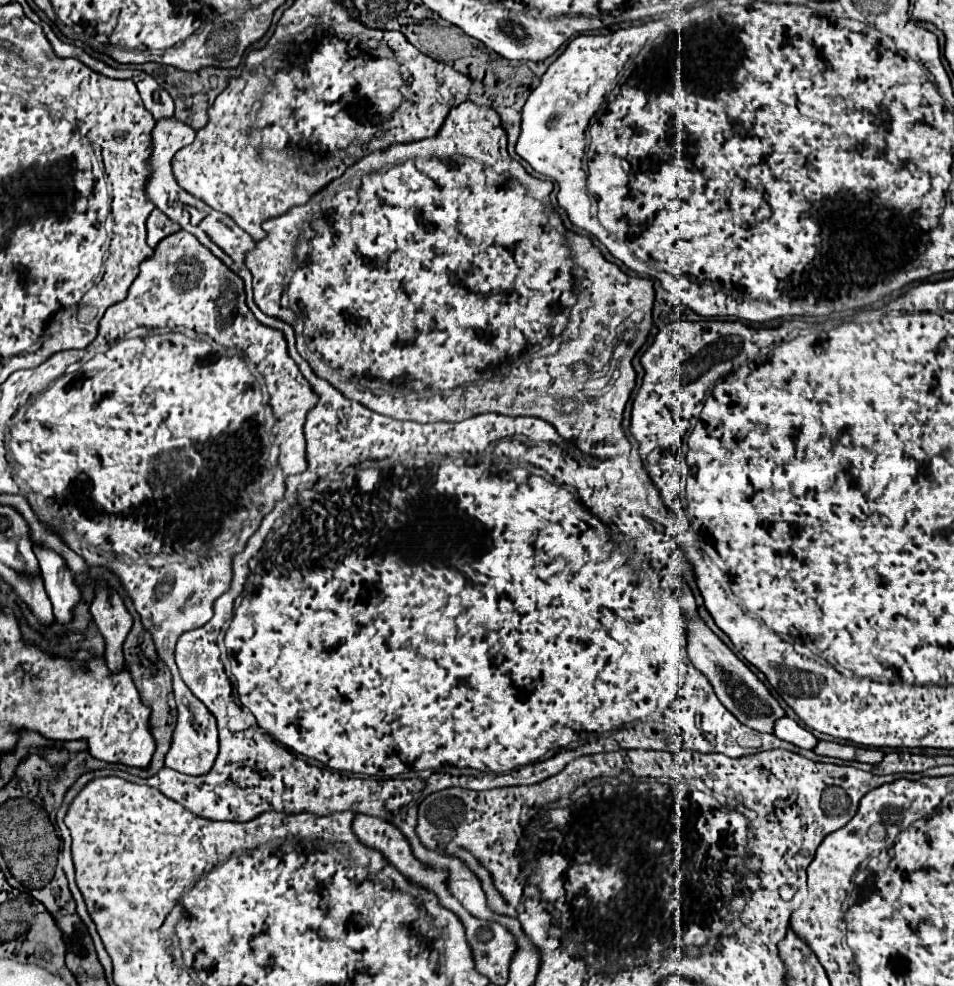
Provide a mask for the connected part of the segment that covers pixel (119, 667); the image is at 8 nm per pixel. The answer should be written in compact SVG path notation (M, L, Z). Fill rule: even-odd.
M99 588L93 604L91 614L97 624L99 634L105 640L105 662L107 668L115 672L123 672L125 660L123 660L123 642L131 630L133 618L123 606L123 600L117 592L111 592L107 588Z

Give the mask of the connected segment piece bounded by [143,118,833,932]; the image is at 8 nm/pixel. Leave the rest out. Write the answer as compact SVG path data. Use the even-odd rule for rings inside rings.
M165 118L165 120L159 120L159 122L157 122L157 124L155 124L155 128L153 128L153 130L151 130L151 136L153 136L153 138L151 138L151 156L149 156L149 160L147 160L147 168L149 168L149 170L151 170L151 172L149 172L149 174L151 174L151 176L147 176L147 184L145 184L145 196L147 196L147 200L149 200L149 202L153 202L153 204L155 204L155 206L157 206L157 208L159 208L159 210L161 210L161 212L165 212L165 214L167 214L167 216L169 216L169 218L171 218L171 220L173 220L173 222L177 222L177 224L179 224L179 226L181 226L181 228L183 228L183 230L187 230L187 232L191 232L191 234L195 234L195 236L197 236L197 238L199 238L199 242L201 242L201 244L205 244L205 246L209 246L209 248L211 248L211 252L215 252L215 256L219 256L219 258L221 258L221 260L223 260L223 262L225 262L225 264L227 264L227 266L229 266L229 268L231 268L231 270L233 270L233 272L237 272L237 274L239 274L239 276L241 276L241 278L243 278L243 280L245 280L245 292L247 292L247 306L249 306L249 308L251 308L251 312L253 312L253 314L255 314L255 318L257 318L257 320L259 320L259 322L261 322L261 324L267 324L267 326L269 326L269 327L271 327L271 328L275 328L275 329L279 329L279 330L283 330L283 334L285 334L285 336L287 336L287 342L289 342L289 356L291 356L291 358L293 358L293 360L295 360L295 362L297 362L297 364L299 364L299 370L301 370L301 372L303 372L303 376L305 376L305 378L307 378L307 380L309 380L309 382L311 382L311 384L313 384L313 388L315 388L315 390L317 390L317 392L319 392L319 394L321 394L321 398L319 398L319 404L317 404L317 406L315 406L315 408L313 408L313 412L309 412L309 414L307 414L307 422L305 422L305 438L307 438L307 462L309 462L309 468L307 468L307 470L305 470L305 472L303 472L303 474L299 474L299 476L289 476L289 478L287 478L287 496L285 496L285 500L286 500L286 501L287 501L287 503L288 503L288 505L289 505L289 507L293 507L293 508L291 508L291 510L289 510L289 512L287 512L287 514L285 514L285 510L287 510L287 504L283 504L283 500L281 500L281 502L277 502L277 506L275 506L275 508L273 508L273 512L269 512L269 514L267 514L267 516L265 516L265 518L263 518L263 522L261 522L261 528L259 528L259 530L257 530L257 532L255 532L255 536L251 536L251 540L249 540L249 542L247 542L247 548L245 548L245 552L241 552L241 554L239 554L239 556L235 556L235 558L233 558L233 582L231 582L231 584L233 584L233 586L231 586L231 590L229 590L229 592L227 592L227 594L223 594L223 596L221 596L221 598L219 598L219 600L217 600L217 602L215 602L215 606L213 606L213 610L215 610L215 616L213 616L213 618L211 618L211 620L209 620L209 622L207 622L207 624L205 624L205 626L201 626L201 628L197 628L197 630L191 630L191 631L189 631L189 632L185 632L185 634L183 634L183 636L181 636L181 638L179 638L179 642L177 642L177 650L175 650L175 662L177 662L177 666L179 666L179 672L181 672L181 678L183 678L183 682L185 682L185 684L187 684L187 686L189 686L189 690L191 690L191 692L193 692L193 694L195 694L195 696L197 696L197 698L199 698L199 700L201 700L201 702L203 702L203 704L205 704L205 706L207 706L207 708L209 708L209 710L211 710L211 712L213 712L213 716L215 716L215 718L217 718L217 728L218 728L218 733L219 733L219 753L218 753L218 756L217 756L217 760L215 760L215 766L213 766L213 768L211 768L211 771L210 771L210 772L209 772L209 773L207 773L207 774L205 774L205 776L187 776L187 774L181 774L181 772L177 772L177 770L173 770L173 768L163 768L163 770L159 770L159 772L157 772L157 774L155 774L155 776L151 776L151 778L147 778L147 780L143 780L143 782L145 782L145 784L147 784L147 786L151 786L151 788L157 788L157 790L159 790L159 792L163 792L163 794L165 794L165 796L167 796L167 798L173 798L173 800L175 800L175 802L179 802L179 804L183 804L183 806L185 806L185 808L187 808L187 810L189 810L189 812L193 812L193 814L197 814L197 816L203 816L203 818L213 818L213 820L215 820L215 812L219 812L219 784L247 784L247 786L255 786L255 784L261 784L261 780L263 780L263 788L267 788L267 792L271 792L271 796L279 796L279 800L283 800L283 804L279 804L279 808L271 808L271 812L283 812L283 814L299 814L299 812L305 812L305 814L313 814L313 816L327 816L327 814L333 814L333 812L339 812L339 810L341 810L341 812L343 812L343 810L351 810L351 812L363 812L363 814L371 814L371 816L377 816L377 818L383 818L383 820L387 820L387 822L389 822L389 824L393 824L393 826L395 826L395 828L399 828L399 830L401 830L401 832L403 832L403 836L405 836L405 838L407 838L407 842L409 842L409 846L411 846L411 850L413 850L413 856L415 856L415 858L417 858L417 860L419 860L419 862L423 862L423 864L427 864L427 866L429 866L429 868L433 868L433 870L443 870L443 872L447 872L447 888L449 888L449 892L451 892L451 894L453 894L453 896L455 896L455 898L457 898L457 900L459 900L459 902L461 902L461 906L463 906L463 908L467 908L467 912L469 912L469 914L473 914L473 916L477 916L477 918L481 918L481 920L491 920L491 922L497 922L497 924L503 924L503 926L505 926L505 928L507 928L507 930L509 930L509 932L515 932L515 924L519 924L519 922L517 922L517 920L515 920L515 918L509 918L509 916L501 916L501 914L495 914L495 912L491 912L491 910L489 910L489 908L487 908L487 904L485 904L485 894L483 894L483 890L481 890L481 884L479 884L479 880L477 880L477 878L475 878L475 874L473 874L473 872L471 872L471 870L469 870L469 868L467 868L467 866L465 866L465 864L463 864L463 862L461 862L461 860L459 860L459 858L451 858L451 856L447 856L447 854L439 854L439 852L431 852L431 850L427 850L427 848L425 848L425 846L423 846L423 844L421 844L421 842L419 842L419 838L417 838L417 836L415 836L415 820L417 820L417 804L419 804L419 802L421 802L421 800L423 800L423 798L425 798L425 796L429 796L429 794L431 794L431 792L437 792L437 790L443 790L443 788L451 788L451 786L461 786L461 788L469 788L469 790L491 790L491 788L499 788L499 786L521 786L521 784L535 784L535 782L541 782L541 780L545 780L545 778L549 778L549 776L553 776L553 774L557 774L557 772L559 772L559 770L563 770L563 768L565 768L565 764L567 764L567 762L571 762L571 760L573 760L573 758L577 758L577 756L585 756L585 754L597 754L597 752L611 752L611 750L619 750L619 748L643 748L643 750L671 750L671 752L679 752L679 750L701 750L701 752L721 752L721 754L727 754L727 756L731 756L731 758L739 758L739 756L747 756L747 754L755 754L755 752L757 752L757 750L769 750L769 748L785 748L785 750L791 750L791 752L797 752L797 754L801 754L801 756L805 756L805 758L811 758L811 760L819 760L819 762L831 762L831 760L833 760L833 758L827 758L827 756L817 756L817 754L815 754L815 752L811 752L811 750L801 750L801 748L797 748L797 746L793 746L793 744L789 744L789 742L783 742L783 740L779 740L779 738L777 738L777 736L773 736L773 734L765 734L765 732L755 732L755 730L751 730L751 728L747 728L747 726L741 726L741 722L739 722L739 720L737 720L737 718L735 718L735 716L733 716L733 714L731 714L731 712L729 712L729 710L727 710L727 708L725 708L725 706L723 706L723 704L721 704L721 702L719 702L719 700L717 700L717 696L715 696L715 694L713 694L713 688L711 688L711 684L709 684L709 680L707 680L707 678L705 678L705 676L701 676L701 672L699 672L699 670L695 670L695 668L693 668L693 666L691 666L691 662L689 662L689 661L688 661L688 660L687 660L687 658L685 658L685 659L684 659L684 660L683 660L683 658L681 658L681 654L680 654L680 652L681 652L681 647L683 647L683 648L685 648L685 646L686 646L686 645L687 645L687 640L686 640L686 634L685 634L685 627L687 627L687 621L686 621L686 618L685 618L685 615L684 615L684 613L683 613L683 612L681 612L681 606L679 606L679 600L677 600L677 598L675 598L675 596L673 596L673 592L672 592L672 590L671 590L671 586L672 586L672 585L671 585L671 570L675 570L675 566L677 566L677 562L678 562L678 561L680 561L680 560L681 560L681 559L682 559L682 558L683 558L683 553L682 553L682 551L681 551L681 549L680 549L680 548L679 548L679 552L681 552L681 554L675 554L675 556L673 556L673 552L671 552L671 550L669 550L669 552L663 552L663 550L661 550L661 552L659 552L659 540L651 540L651 536L655 536L655 528L651 528L651 524L649 524L649 522L647 522L647 520L655 520L655 524L659 524L659 528L671 528L671 523L673 523L673 519L672 519L672 518L671 518L671 515L672 515L672 514L674 514L674 516L675 516L675 515L676 515L676 513L675 513L675 512L673 512L673 511L671 511L671 510L669 510L669 508L667 508L667 506L663 506L663 504L661 504L661 497L660 497L660 494L659 494L659 491L658 491L658 490L657 490L657 488L656 488L656 487L655 487L655 485L654 485L654 484L653 484L653 482L652 482L652 480L651 480L651 479L650 479L650 478L649 478L649 476L648 476L648 474L647 474L647 472L646 472L646 470L645 470L645 468L643 468L643 467L642 467L642 473L641 473L641 472L640 472L640 470L639 470L639 469L637 469L637 468L636 468L636 467L635 467L635 466L633 466L633 465L632 465L632 463L631 463L631 462L633 462L633 461L631 461L631 460L630 460L630 455L632 455L632 454L631 454L631 451L632 451L632 448L633 448L633 446L636 446L636 447L638 447L638 444L637 444L637 441L636 441L636 440L635 440L635 439L634 439L634 438L630 438L630 437L627 437L627 436L626 436L626 435L625 435L625 437L626 437L626 438L627 438L627 440L628 440L628 441L629 441L629 443L630 443L630 446L631 446L631 448L630 448L630 450L629 450L629 454L619 454L619 455L625 455L625 456L626 456L626 457L628 457L628 460L627 460L627 458L625 458L625 456L617 456L617 458L613 458L613 460L605 460L605 462L601 462L601 460L595 460L595 458L591 458L591 456L587 456L587 454L583 454L583 452L579 452L579 448L577 448L577 446L575 446L575 444L573 444L573 442L567 442L567 440L565 440L565 438L563 438L563 436L561 436L561 434L559 434L559 432L557 432L557 430L555 430L555 428L553 428L553 426L551 426L551 424L549 424L549 422L545 422L545 420L543 420L543 418L511 418L511 416L503 416L503 414L493 414L493 412L487 412L487 414L477 414L477 416L471 416L471 418L467 418L467 420L463 420L463 422L435 422L435 424L419 424L419 422L401 422L401 420L395 420L395 418L389 418L389 416L383 416L383 414L377 414L377 412L373 412L373 410L369 410L369 408L365 408L365 406L363 406L363 404L359 404L359 402L355 402L355 400L349 400L349 398L345 398L345 396L343 396L343 394L341 394L341 392L339 392L339 390L337 390L337 388L335 388L335 386L331 386L331 384L329 384L329 382L327 382L327 380L323 380L323 378L319 378L319 376L315 376L315 372L313 372L313 368L311 368L311 366L309 366L309 362L307 362L307 360L305 360L305 358L303 358L303 356L301 356L301 354L299 354L299 352L297 352L297 348L295 348L295 332L293 332L293 326L291 326L291 324L287 324L287 322L283 322L283 320L279 320L279 319L277 319L277 318L274 318L274 317L271 317L271 316L267 316L267 314L263 314L263 312L261 312L261 310L259 310L259 306L257 306L257 304L255 304L255 302L253 302L253 286L251 286L251 272L249 272L249 268L247 268L247 266L245 266L245 256L247 256L247 252L251 252L251 250L255 250L255 240L253 240L253 238L251 238L251 236L249 236L249 234L247 234L247 232L245 232L245 230L241 230L241 228L239 228L239 226L237 226L237 224L235 224L235 222L233 222L233 220L231 220L231 218L229 218L229 222L227 222L227 218L225 218L225 216L223 216L223 214L217 214L217 220L219 220L219 222L221 222L221 224L225 224L225 226L227 226L227 228L231 228L231 230L233 230L233 232L235 232L235 246L227 246L227 250L223 250L223 248L221 248L221 246L219 246L219 244L215 244L215 242L213 242L213 238L211 238L211 236L209 236L209 234L207 234L207 232L205 232L205 230L203 230L203 228L201 228L201 222L203 222L203 220L205 220L205 218L207 218L207 216L211 216L211 214L213 214L213 218L215 218L215 210L213 210L213 208L209 208L209 206L207 206L207 204L205 204L205 202L201 202L201 200L197 200L197 198L193 198L193 196L191 196L191 194L187 194L187 192L183 192L183 188L179 188L179 184L175 184L175 178L173 178L173 176L171 176L171 164L169 164L169 146L167 146L167 144L169 144L169 122L171 122L171 118ZM281 516L285 516L285 518L283 518L283 522L281 522L281 524L277 524L277 526L275 526L275 528L273 528L273 524L275 524L275 520L277 520L277 518L281 518ZM605 523L606 523L606 524L608 524L608 525L609 525L609 526L610 526L610 527L609 527L609 528L610 528L610 530L611 530L611 532L613 532L613 534L615 534L615 536L617 536L617 546L615 546L615 542L611 542L611 538L609 538L609 536L607 536L607 526L605 526ZM617 547L625 547L625 548L627 548L627 550L629 550L629 548L633 548L633 550L632 550L632 551L633 551L633 552L631 552L631 554L633 554L633 556L635 556L635 554L637 554L637 556L643 556L643 564L637 564L637 566L633 566L633 564L631 564L631 560L629 560L629 558L627 558L627 556L623 556L623 554L621 554L621 552L619 552L619 550L617 550ZM253 556L255 556L255 560L253 560L253 564L251 564L251 566L253 566L253 568L251 568L251 574L253 574L253 576L251 576L251 580L249 580L249 584L247 584L247 586L245 586L245 592L243 592L243 584L245 584L245 580L247 580L247 562L249 562L249 560L251 560L251 558L253 558ZM656 565L657 565L657 567L658 567L658 566L660 566L660 570L657 570L657 572L655 572L655 570L653 570L653 568L655 568L655 567L656 567ZM241 592L243 592L243 598L241 598L241 604L239 604L239 606L237 606L237 610L235 610L235 616L233 616L233 612L234 612L234 606L235 606L235 598L237 598L237 596L239 596L239 594L241 594ZM232 616L233 616L233 620L231 620L231 626L229 626L229 630L227 630L227 634L225 634L225 646L227 646L227 650L228 650L228 653L229 653L229 656L231 656L231 666L232 666L232 675L233 675L233 677L234 677L234 678L235 678L235 682L237 682L237 694L239 694L239 699L238 699L238 695L237 695L237 694L236 694L236 695L235 695L235 696L233 696L233 686L231 686L231 680L229 680L229 678L227 678L227 674L225 674L225 668L223 668L223 662L221 662L221 658L219 658L219 646L217 646L217 636L219 636L219 632L221 632L221 628L223 628L223 626L224 626L224 624L225 624L225 623L226 623L226 622L227 622L227 621L228 621L228 620L230 620L230 619L232 619ZM661 696L663 696L663 698L665 698L665 700L667 700L667 702L665 702L665 706L669 706L669 704L671 704L671 705L670 705L670 707L668 707L668 708L667 708L667 709L666 709L666 711L665 711L665 714L663 714L663 716L661 716L661 718L657 718L657 720L651 720L651 722L649 722L649 726L647 726L647 722L641 722L641 718L643 718L643 716L647 716L647 714L649 714L649 712L651 712L651 710L653 710L653 708L655 708L655 704L659 704L659 698L661 698ZM291 750L293 750L293 752L297 752L297 754L303 754L303 756L307 756L307 758L315 758L315 760L317 760L317 762L319 762L319 764L323 764L323 768L321 768L321 766L315 766L315 764L309 764L309 762L307 762L307 760L303 760L303 758L299 758L299 756L297 756L297 754L293 754L293 752L291 752ZM371 770L419 770L419 776L417 776L417 778L385 778L385 776L379 776L379 778L377 778L377 776L371 776Z

